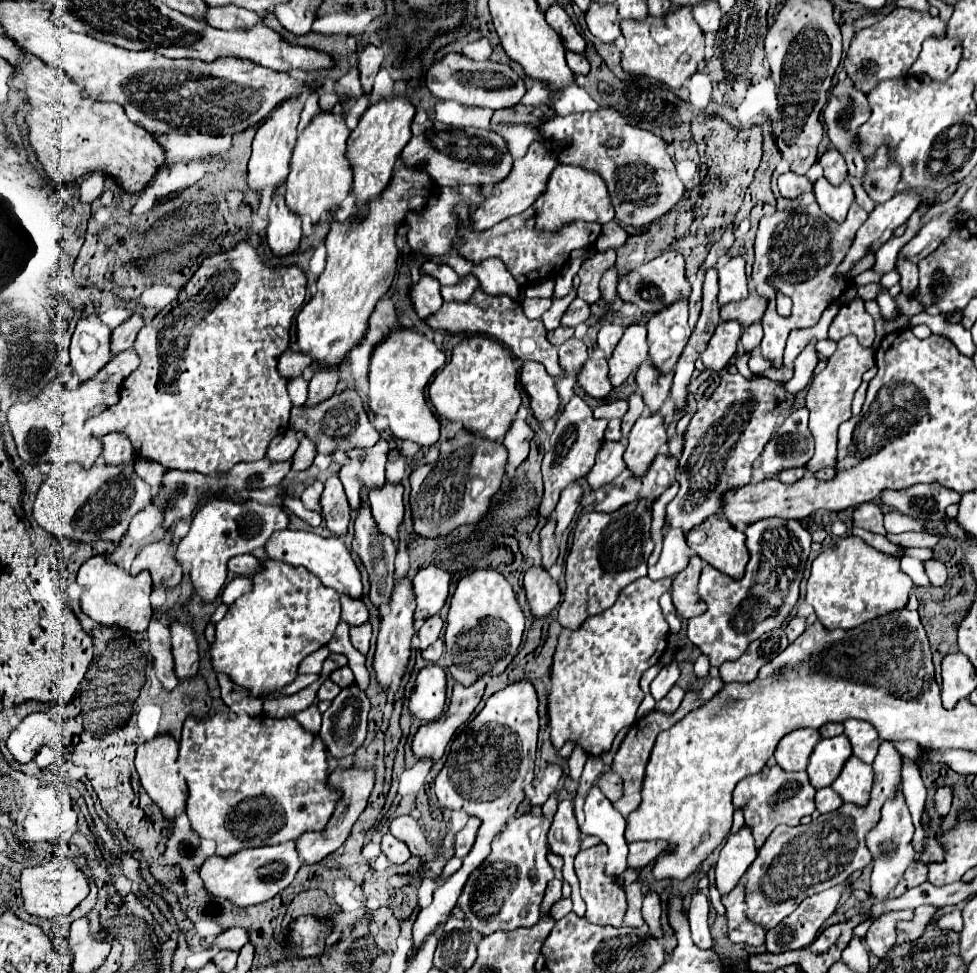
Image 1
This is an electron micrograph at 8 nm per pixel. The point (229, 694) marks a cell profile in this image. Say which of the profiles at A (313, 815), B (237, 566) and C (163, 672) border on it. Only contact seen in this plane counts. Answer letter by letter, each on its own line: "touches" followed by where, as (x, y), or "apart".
A: touches (244, 712)
B: apart
C: apart

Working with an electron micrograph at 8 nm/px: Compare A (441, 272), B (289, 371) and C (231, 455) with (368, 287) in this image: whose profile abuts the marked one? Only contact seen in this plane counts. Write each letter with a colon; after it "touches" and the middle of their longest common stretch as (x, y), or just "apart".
A: apart
B: touches (306, 354)
C: touches (298, 312)

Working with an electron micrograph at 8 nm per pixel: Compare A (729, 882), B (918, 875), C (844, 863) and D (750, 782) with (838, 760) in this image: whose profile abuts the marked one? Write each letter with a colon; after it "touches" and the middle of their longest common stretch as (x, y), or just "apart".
A: apart
B: apart
C: apart
D: touches (809, 780)

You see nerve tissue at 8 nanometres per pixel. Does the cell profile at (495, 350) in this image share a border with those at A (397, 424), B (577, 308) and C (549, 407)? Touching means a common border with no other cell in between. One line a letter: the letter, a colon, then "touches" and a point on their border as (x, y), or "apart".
A: touches (427, 395)
B: apart
C: touches (518, 375)

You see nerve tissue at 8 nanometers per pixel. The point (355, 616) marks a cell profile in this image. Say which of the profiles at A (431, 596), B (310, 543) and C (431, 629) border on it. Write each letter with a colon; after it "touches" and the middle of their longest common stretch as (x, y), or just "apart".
A: apart
B: touches (350, 597)
C: apart

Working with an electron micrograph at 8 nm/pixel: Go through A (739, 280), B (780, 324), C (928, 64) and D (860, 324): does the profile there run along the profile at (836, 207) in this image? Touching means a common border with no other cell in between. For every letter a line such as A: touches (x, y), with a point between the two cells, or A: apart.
A: apart
B: touches (830, 216)
C: apart
D: apart

